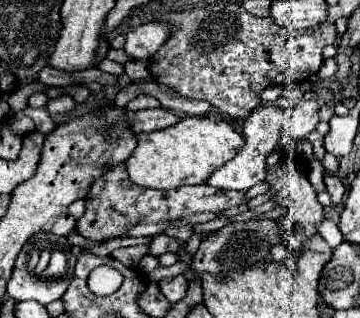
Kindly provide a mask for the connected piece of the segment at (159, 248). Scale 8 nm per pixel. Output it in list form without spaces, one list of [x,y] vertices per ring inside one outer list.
[[[157,235],[149,243],[149,255],[159,257],[159,255],[163,255],[167,251],[179,251],[179,247],[181,247],[181,243],[177,239],[171,239],[169,235]]]

